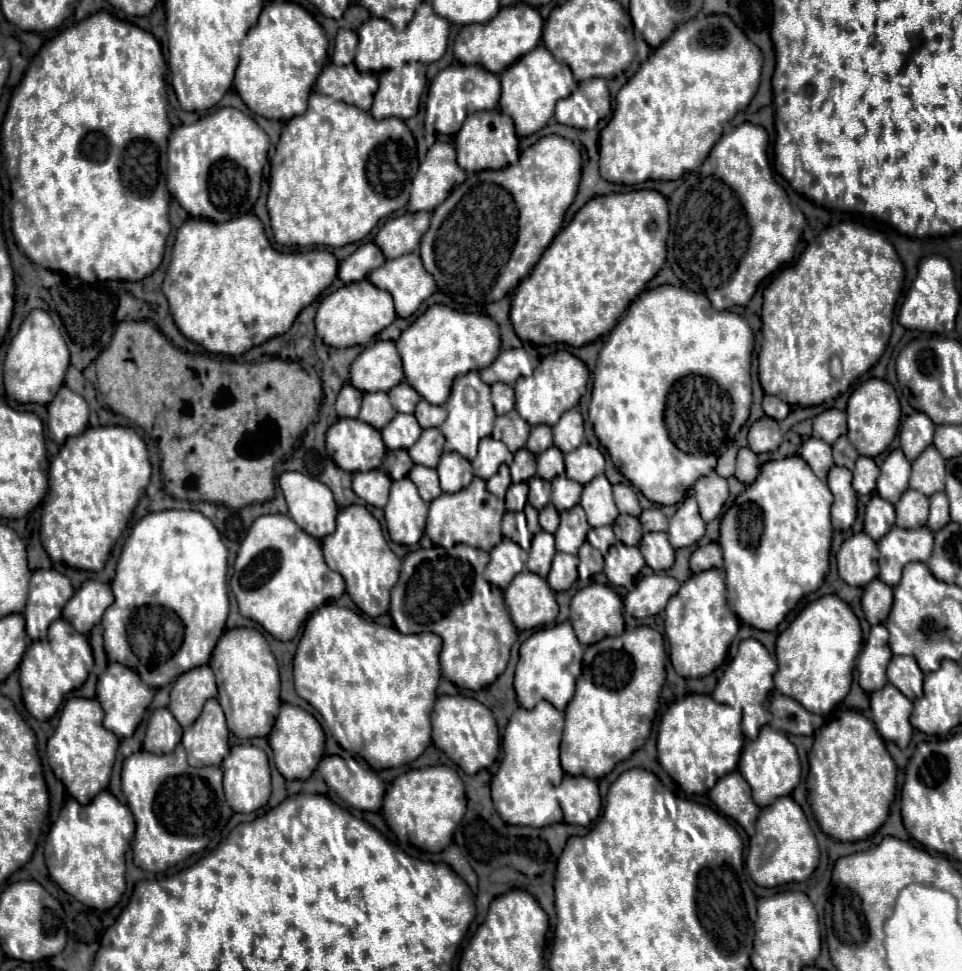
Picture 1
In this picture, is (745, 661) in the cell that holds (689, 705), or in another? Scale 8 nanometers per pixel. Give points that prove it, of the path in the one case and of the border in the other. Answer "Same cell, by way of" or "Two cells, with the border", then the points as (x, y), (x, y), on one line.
Two cells, with the border (711, 695), (711, 697), (720, 704), (733, 705), (741, 709), (741, 729), (746, 740)

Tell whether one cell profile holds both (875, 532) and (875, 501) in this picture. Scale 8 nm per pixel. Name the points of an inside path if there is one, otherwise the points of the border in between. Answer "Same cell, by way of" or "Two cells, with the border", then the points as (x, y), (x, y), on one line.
Same cell, by way of (879, 527)

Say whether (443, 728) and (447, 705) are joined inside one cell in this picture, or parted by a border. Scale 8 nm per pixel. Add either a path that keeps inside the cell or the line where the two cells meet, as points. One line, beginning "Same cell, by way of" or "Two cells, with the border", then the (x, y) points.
Same cell, by way of (441, 711)

